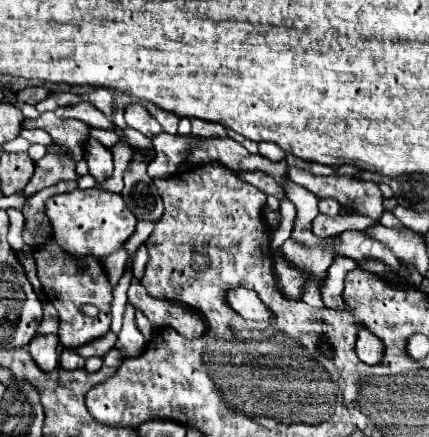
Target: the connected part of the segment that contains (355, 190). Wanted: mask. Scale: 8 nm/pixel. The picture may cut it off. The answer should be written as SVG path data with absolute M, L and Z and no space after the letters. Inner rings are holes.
M288 167L288 177L294 183L312 191L314 195L320 195L320 199L332 197L340 205L352 203L356 209L356 215L366 215L378 221L380 215L384 213L384 207L382 207L384 197L378 185L372 181L356 181L348 175L336 175L336 173L328 177L320 177L320 175L312 175L310 171L302 171L296 167Z

